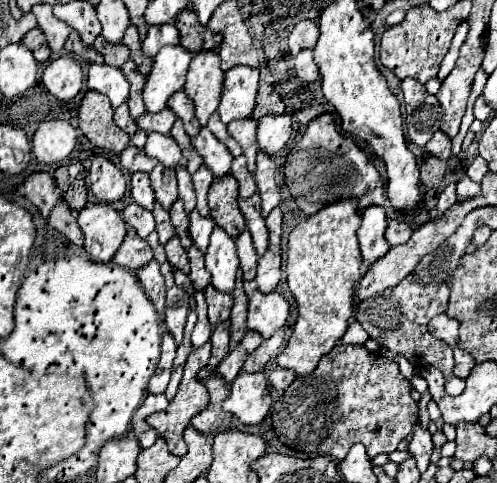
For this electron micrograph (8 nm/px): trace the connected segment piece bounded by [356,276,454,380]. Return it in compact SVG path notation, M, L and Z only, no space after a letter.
M406 276L398 286L384 290L382 294L376 294L364 302L360 302L360 308L356 310L356 320L362 324L362 328L368 332L372 340L376 340L380 346L406 356L416 366L436 366L444 378L452 378L454 370L454 358L452 348L440 340L436 340L428 330L426 324L436 314L446 312L448 304L448 286L444 282L432 282L432 284L418 284L412 276Z

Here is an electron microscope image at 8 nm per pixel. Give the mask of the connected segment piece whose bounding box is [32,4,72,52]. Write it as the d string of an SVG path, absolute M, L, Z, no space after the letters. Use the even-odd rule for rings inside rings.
M36 4L36 6L32 6L32 14L38 20L38 28L46 34L48 46L54 52L62 50L68 34L72 32L72 28L52 14L52 6L50 4Z

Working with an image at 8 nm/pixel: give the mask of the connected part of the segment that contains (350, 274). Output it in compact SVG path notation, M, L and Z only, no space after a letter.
M356 198L338 200L328 204L326 208L318 210L316 214L302 220L288 236L288 258L286 258L286 282L290 292L296 298L298 304L298 320L294 326L294 332L286 344L286 348L278 354L276 362L280 368L294 370L298 376L304 376L312 372L318 364L318 360L336 346L336 342L344 336L348 328L348 320L352 318L352 288L354 282L362 276L360 274L360 250L356 240L356 230L360 226L362 218L358 214L358 202Z

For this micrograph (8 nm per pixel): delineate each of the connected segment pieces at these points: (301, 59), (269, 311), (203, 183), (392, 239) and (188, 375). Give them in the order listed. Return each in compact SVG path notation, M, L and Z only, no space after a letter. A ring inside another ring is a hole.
M300 50L296 56L296 74L306 80L306 82L314 82L318 78L318 66L312 60L312 50Z
M244 282L244 292L248 294L248 328L262 334L262 338L272 336L280 326L284 326L290 306L278 292L264 294L258 290L256 282Z
M202 164L194 174L192 174L192 182L194 182L194 190L196 190L196 198L198 198L198 204L196 204L196 210L202 214L202 216L208 216L208 204L206 204L206 194L208 194L208 188L214 180L214 174L210 172L210 168L206 164Z
M396 220L388 222L388 230L386 230L386 240L396 246L396 244L404 244L410 236L412 236L414 228L410 224L400 224Z
M210 342L202 344L200 348L194 348L192 354L188 356L186 364L184 364L184 376L182 376L182 382L180 382L180 386L178 386L176 396L170 400L170 406L168 406L164 412L154 412L152 416L148 416L148 424L158 432L158 436L162 436L162 438L166 440L168 450L170 450L172 454L176 454L176 456L182 456L182 454L186 452L186 444L184 444L184 440L182 440L182 432L184 432L184 428L190 424L190 418L192 418L196 412L200 412L200 410L204 410L204 408L208 406L208 390L206 390L206 386L198 380L198 370L208 362L208 358L210 358Z

